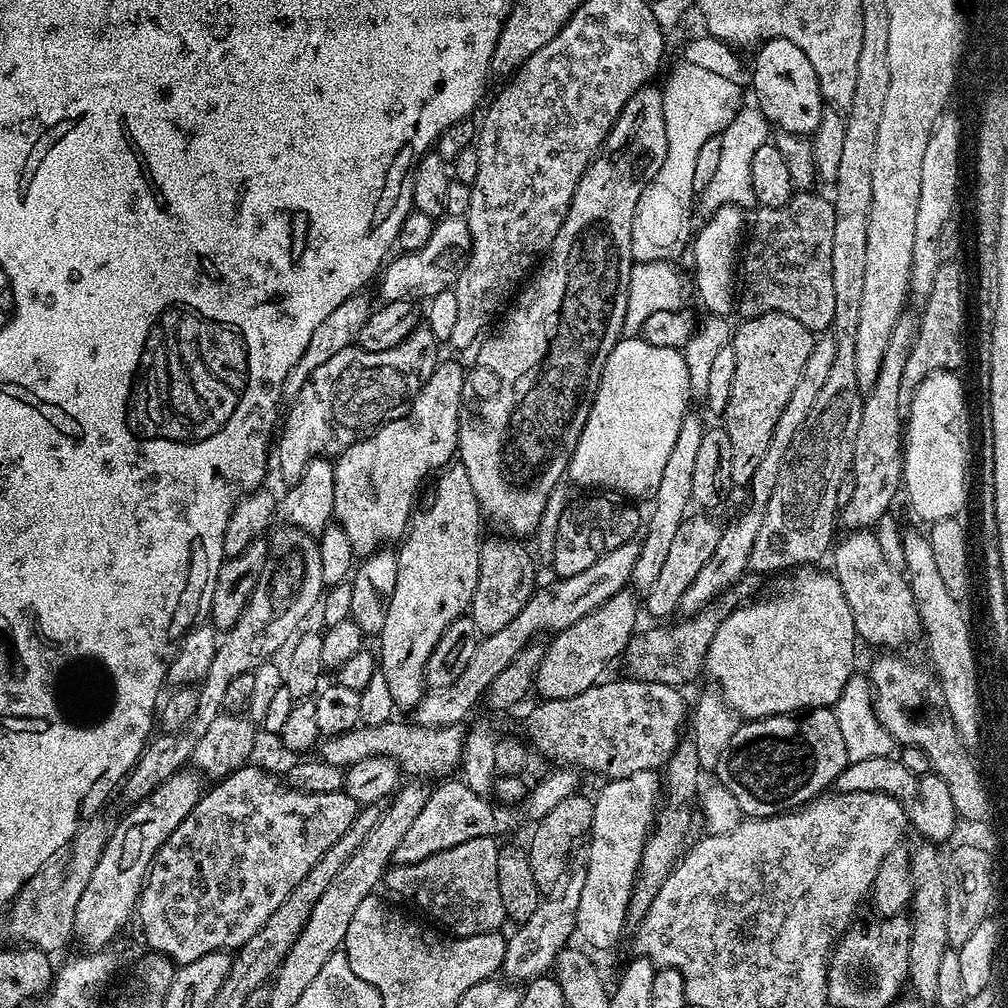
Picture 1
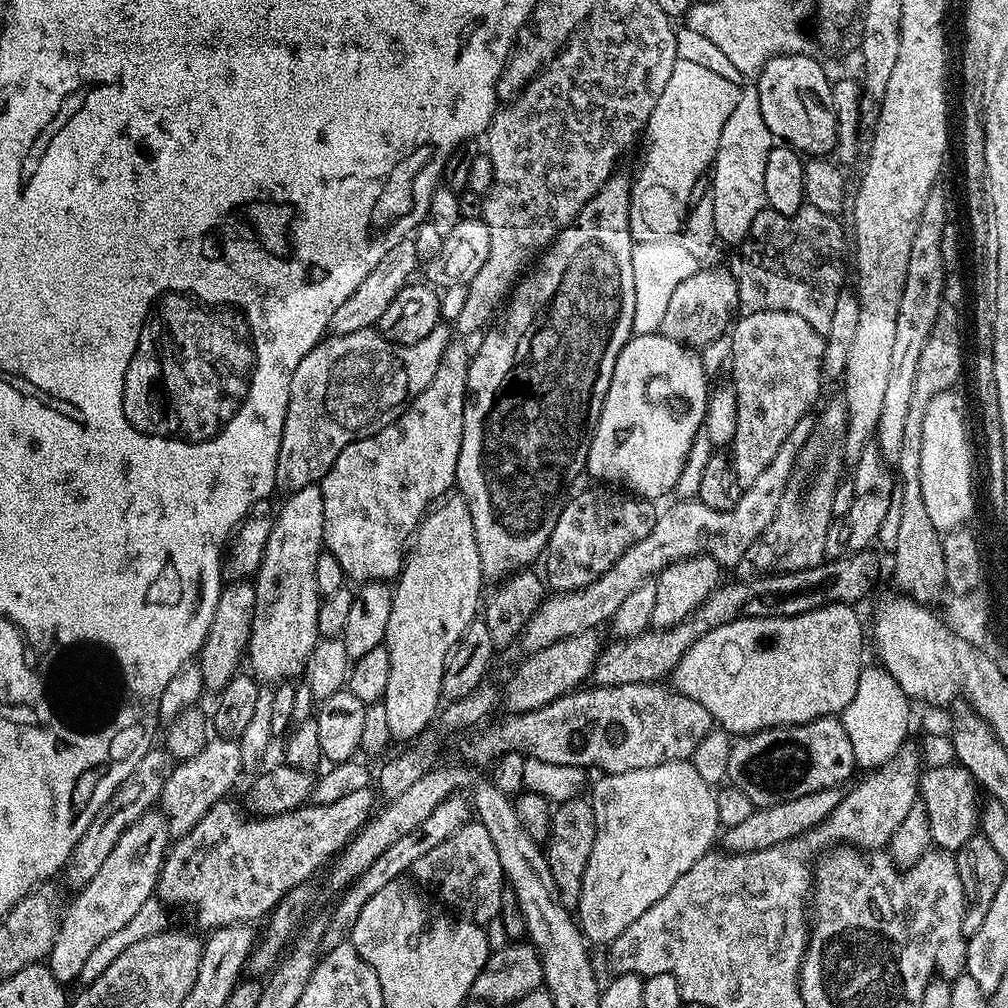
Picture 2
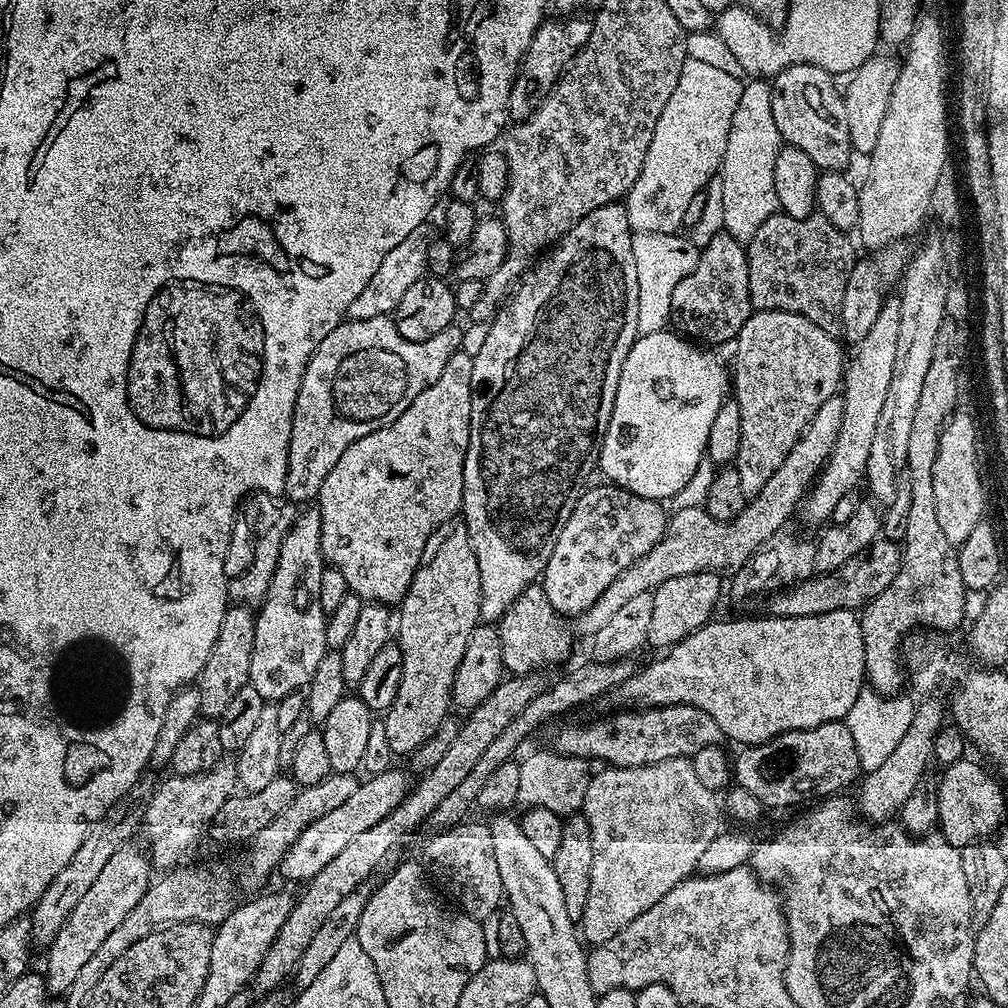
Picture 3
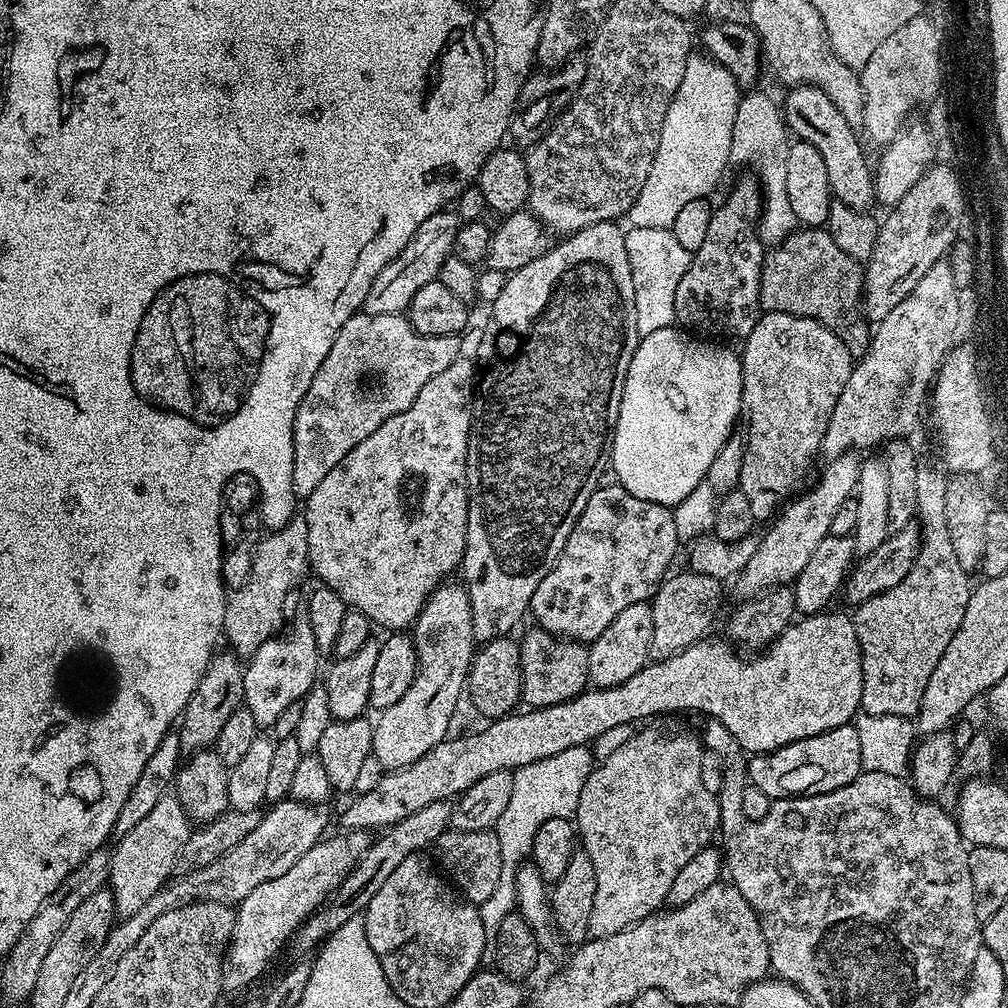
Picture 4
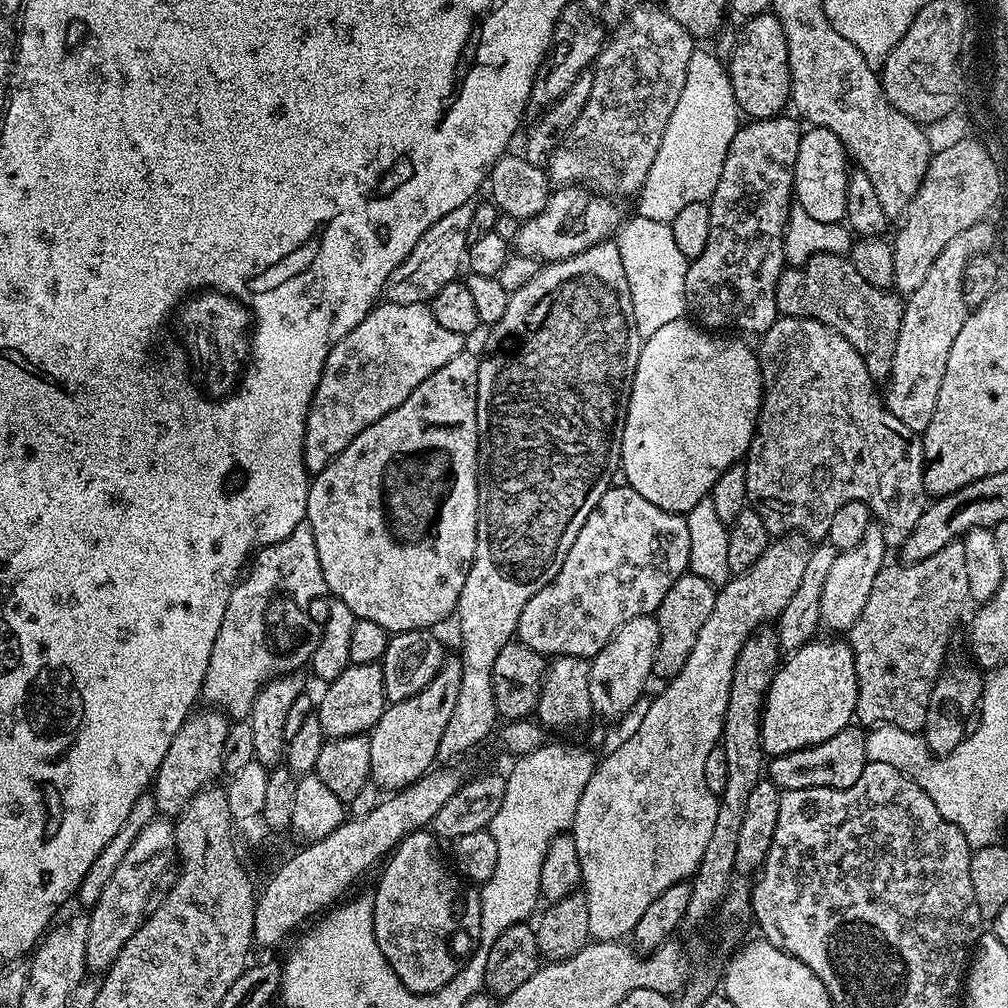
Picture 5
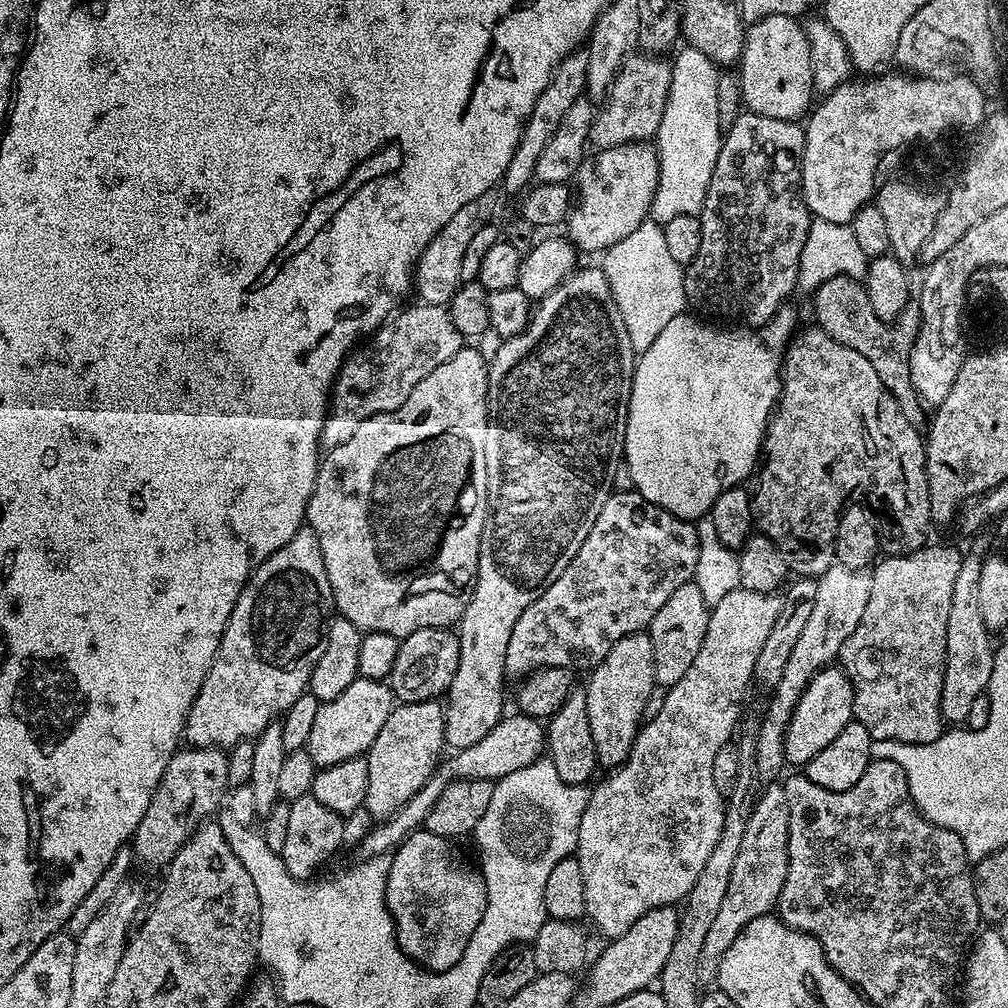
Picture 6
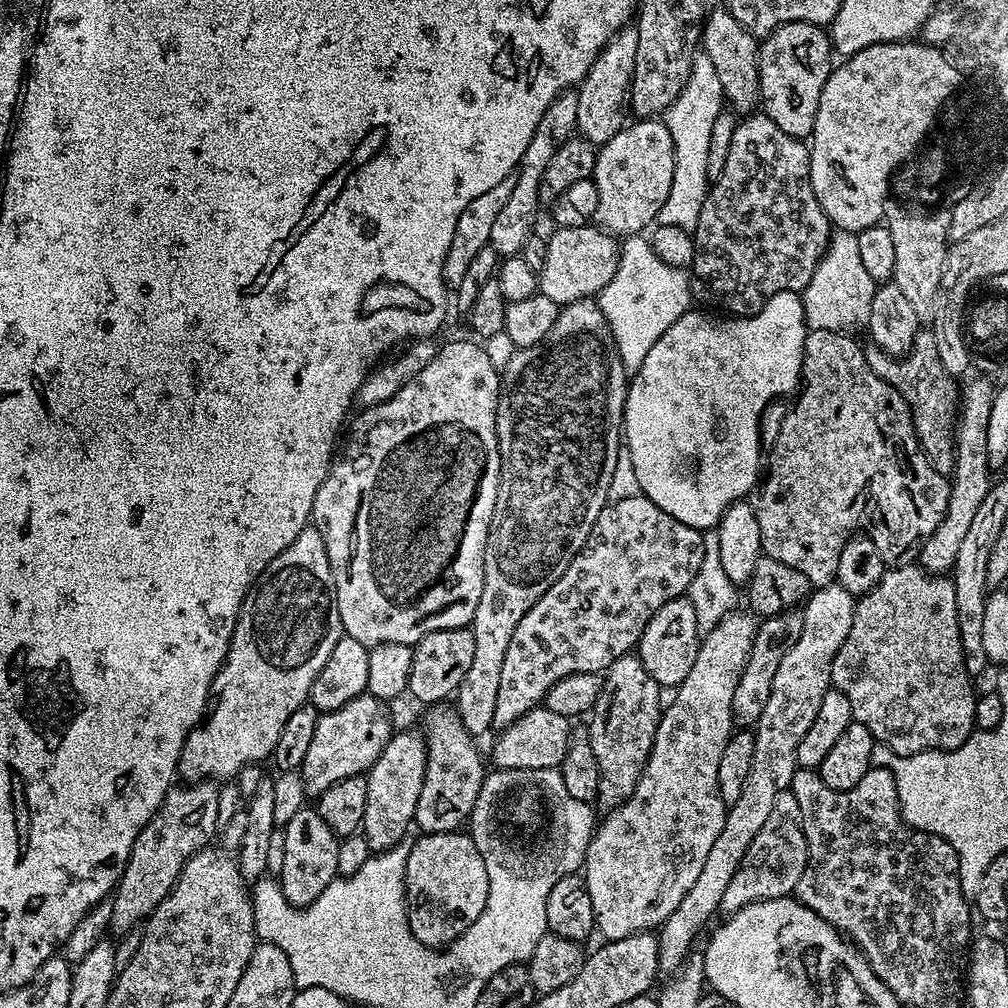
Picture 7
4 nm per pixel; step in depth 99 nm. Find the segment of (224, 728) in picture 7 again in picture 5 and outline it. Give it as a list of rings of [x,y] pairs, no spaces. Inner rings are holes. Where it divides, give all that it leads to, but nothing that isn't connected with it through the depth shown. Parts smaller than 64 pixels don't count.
[[[305,518],[282,542],[259,549],[254,563],[233,588],[230,602],[226,602],[226,614],[222,614],[222,626],[218,626],[218,638],[214,638],[214,650],[210,650],[210,666],[202,689],[203,703],[223,710],[229,717],[244,718],[251,712],[254,698],[264,684],[269,684],[275,676],[299,673],[300,667],[311,661],[314,650],[318,650],[318,638],[322,638],[324,629],[322,621],[328,613],[328,595],[318,562],[318,546],[314,546],[314,530]]]

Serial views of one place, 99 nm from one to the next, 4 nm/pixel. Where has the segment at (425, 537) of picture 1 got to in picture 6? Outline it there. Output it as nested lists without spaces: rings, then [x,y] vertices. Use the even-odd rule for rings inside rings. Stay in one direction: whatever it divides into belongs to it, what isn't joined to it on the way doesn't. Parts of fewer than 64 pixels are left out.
[[[423,700],[393,707],[390,718],[386,718],[386,726],[378,730],[378,738],[374,738],[366,753],[370,786],[366,786],[364,807],[373,821],[390,819],[418,794],[418,790],[422,790],[422,786],[426,786],[442,759],[440,751],[445,748],[443,703]]]

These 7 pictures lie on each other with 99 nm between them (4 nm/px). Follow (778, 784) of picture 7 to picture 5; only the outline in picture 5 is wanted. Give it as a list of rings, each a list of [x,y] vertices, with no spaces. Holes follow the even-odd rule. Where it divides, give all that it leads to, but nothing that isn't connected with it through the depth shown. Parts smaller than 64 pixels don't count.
[[[876,522],[866,526],[866,534],[862,534],[862,542],[858,542],[858,546],[854,546],[845,552],[837,551],[830,574],[826,578],[826,586],[822,586],[822,614],[820,615],[820,623],[825,629],[829,628],[832,631],[829,633],[847,633],[854,626],[854,622],[858,622],[858,618],[866,606],[866,598],[870,598],[870,590],[874,586],[874,578],[879,572],[883,572],[886,567],[884,555],[887,552],[890,552],[890,548],[884,542],[883,527]]]

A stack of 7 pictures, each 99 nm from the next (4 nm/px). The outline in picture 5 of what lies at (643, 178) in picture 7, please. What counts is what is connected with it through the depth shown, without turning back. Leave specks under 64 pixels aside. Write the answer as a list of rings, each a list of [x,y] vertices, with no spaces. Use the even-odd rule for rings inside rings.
[[[560,186],[549,195],[548,204],[534,218],[523,221],[514,241],[521,256],[534,256],[544,262],[565,260],[590,250],[590,246],[609,239],[622,223],[615,199],[593,194],[580,186]]]

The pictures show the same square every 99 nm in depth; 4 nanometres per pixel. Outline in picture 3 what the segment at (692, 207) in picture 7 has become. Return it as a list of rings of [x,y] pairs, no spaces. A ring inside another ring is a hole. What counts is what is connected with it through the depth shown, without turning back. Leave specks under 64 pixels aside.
[[[689,58],[684,61],[678,86],[674,86],[674,94],[670,94],[670,102],[666,102],[666,110],[662,110],[658,126],[654,126],[654,138],[650,138],[650,150],[646,150],[646,162],[642,162],[642,174],[638,174],[638,182],[630,186],[623,201],[633,233],[670,234],[681,231],[685,211],[694,194],[705,191],[709,187],[707,184],[711,180],[713,183],[720,171],[720,163],[726,154],[726,138],[730,134],[730,118],[734,118],[743,89],[741,81],[736,81],[726,69],[708,60]]]

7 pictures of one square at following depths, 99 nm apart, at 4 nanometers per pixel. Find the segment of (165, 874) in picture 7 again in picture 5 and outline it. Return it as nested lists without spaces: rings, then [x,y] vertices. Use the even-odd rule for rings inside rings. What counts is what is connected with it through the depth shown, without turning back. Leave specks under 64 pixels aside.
[[[220,710],[193,711],[182,722],[178,734],[174,734],[174,742],[170,742],[170,750],[166,750],[166,758],[162,758],[162,766],[158,766],[152,797],[156,799],[156,810],[161,817],[175,818],[188,805],[190,798],[203,788],[209,787],[216,775],[224,772],[222,762],[222,746],[226,742],[229,717]]]

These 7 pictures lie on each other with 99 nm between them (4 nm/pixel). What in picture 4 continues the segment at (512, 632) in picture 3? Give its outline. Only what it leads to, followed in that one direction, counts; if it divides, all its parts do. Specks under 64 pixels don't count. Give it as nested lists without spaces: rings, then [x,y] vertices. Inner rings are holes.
[[[532,626],[524,637],[519,637],[518,643],[520,645],[520,695],[528,708],[554,706],[558,702],[574,698],[589,687],[590,658],[587,647],[579,640],[565,640],[562,636],[550,634],[542,627]]]

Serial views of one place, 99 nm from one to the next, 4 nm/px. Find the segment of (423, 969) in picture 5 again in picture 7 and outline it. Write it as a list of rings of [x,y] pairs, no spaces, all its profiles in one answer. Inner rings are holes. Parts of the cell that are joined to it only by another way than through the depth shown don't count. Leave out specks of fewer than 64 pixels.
[[[464,830],[430,832],[419,838],[413,839],[410,858],[406,858],[404,901],[408,907],[408,921],[418,942],[422,942],[427,948],[443,950],[453,944],[477,920],[478,914],[482,914],[486,898],[490,894],[488,862],[480,853],[480,844],[472,841]]]

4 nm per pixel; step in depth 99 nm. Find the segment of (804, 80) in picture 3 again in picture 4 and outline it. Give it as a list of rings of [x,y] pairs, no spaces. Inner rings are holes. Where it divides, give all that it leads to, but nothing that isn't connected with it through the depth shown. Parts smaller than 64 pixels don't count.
[[[797,84],[789,92],[792,93],[782,100],[782,111],[789,133],[796,140],[810,142],[822,154],[831,195],[839,203],[854,210],[868,212],[871,204],[877,203],[876,178],[873,165],[868,165],[868,160],[864,157],[864,148],[856,137],[857,129],[848,121],[846,114],[842,114],[842,110],[838,110],[838,106],[830,102],[830,98],[822,90],[809,84]]]

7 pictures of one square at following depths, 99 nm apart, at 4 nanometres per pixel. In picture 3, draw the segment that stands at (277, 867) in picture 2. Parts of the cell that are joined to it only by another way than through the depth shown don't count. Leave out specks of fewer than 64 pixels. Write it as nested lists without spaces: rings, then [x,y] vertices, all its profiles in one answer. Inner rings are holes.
[[[393,766],[382,774],[361,779],[358,790],[354,790],[354,794],[343,806],[338,806],[335,810],[330,810],[330,814],[322,814],[322,818],[310,822],[310,826],[306,826],[306,830],[298,834],[294,846],[290,846],[286,858],[279,866],[279,875],[284,875],[288,880],[310,881],[314,874],[318,874],[318,870],[322,870],[326,862],[332,861],[353,838],[358,838],[358,834],[370,830],[370,826],[378,826],[378,822],[382,822],[386,814],[390,814],[401,804],[410,791],[407,774],[399,772],[398,768]]]

